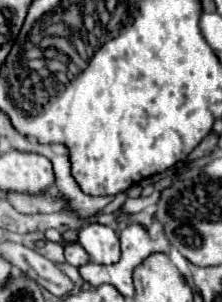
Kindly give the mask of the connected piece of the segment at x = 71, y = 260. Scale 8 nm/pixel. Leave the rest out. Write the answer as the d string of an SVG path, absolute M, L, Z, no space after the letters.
M73 243L73 245L65 247L65 261L73 267L83 267L83 265L91 263L91 257L79 243Z

